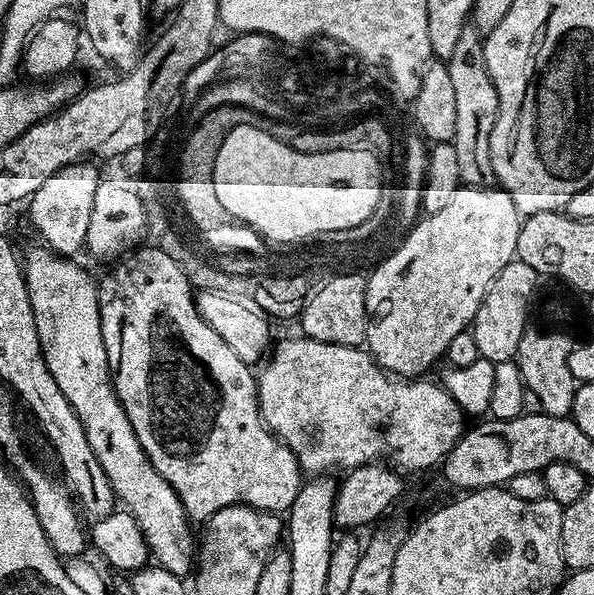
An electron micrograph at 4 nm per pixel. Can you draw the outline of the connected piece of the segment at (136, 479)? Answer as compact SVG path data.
M47 247L32 249L22 261L24 282L32 300L34 311L34 327L38 327L38 339L42 347L42 355L46 359L46 367L50 367L50 375L54 375L54 383L58 383L62 395L74 407L82 427L86 431L86 439L90 439L90 447L94 447L94 455L98 455L98 463L106 471L106 479L114 487L117 498L122 502L123 508L131 513L133 519L140 525L141 531L148 544L155 564L161 565L166 571L174 575L187 578L194 569L194 554L198 545L192 541L190 518L184 512L178 495L154 471L146 451L138 443L134 431L130 429L130 419L126 411L120 406L116 398L116 389L109 380L108 360L106 359L106 343L102 343L102 327L100 326L100 290L97 278L92 278L80 265L75 265L75 260L64 255L57 255Z

